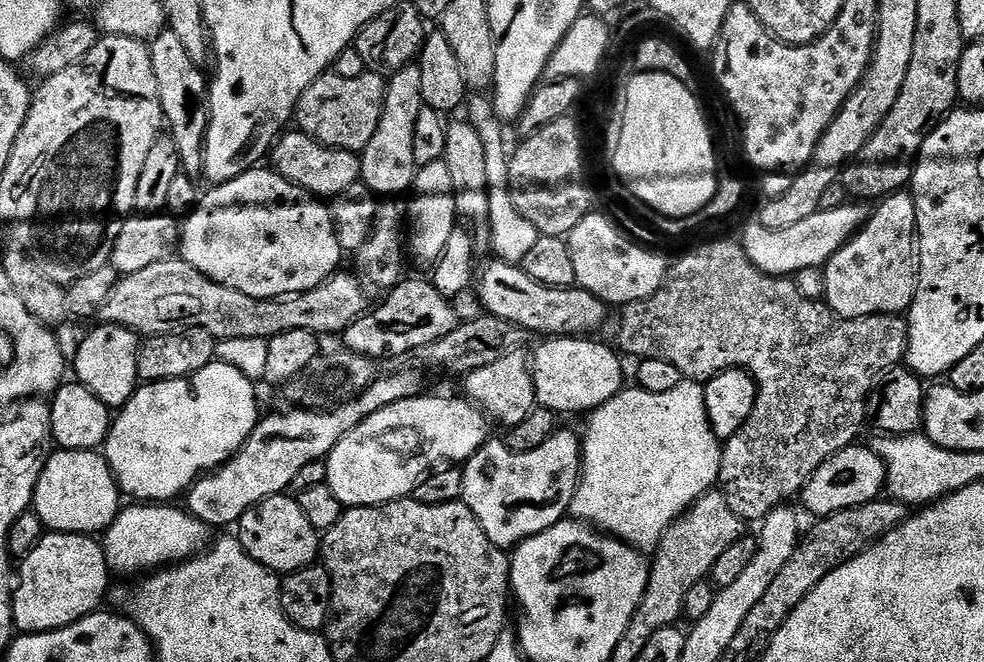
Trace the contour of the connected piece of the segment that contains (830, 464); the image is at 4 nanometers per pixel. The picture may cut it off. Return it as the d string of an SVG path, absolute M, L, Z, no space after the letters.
M853 446L844 448L831 456L825 464L808 479L802 493L802 501L813 512L813 517L823 518L834 512L841 512L854 506L869 504L885 491L888 475L884 469L882 458L872 451L871 447Z

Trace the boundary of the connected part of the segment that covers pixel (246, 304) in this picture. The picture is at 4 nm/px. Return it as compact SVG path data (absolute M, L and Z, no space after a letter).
M171 258L119 279L100 311L100 318L103 323L123 326L150 338L191 328L204 329L219 341L238 338L270 341L292 330L336 336L366 314L370 306L365 285L357 275L354 276L338 272L304 294L275 300L254 299L211 281L184 259Z

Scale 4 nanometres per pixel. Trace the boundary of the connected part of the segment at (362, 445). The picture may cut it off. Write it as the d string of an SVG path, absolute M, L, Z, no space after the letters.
M415 396L397 401L366 417L338 442L325 461L325 483L346 508L407 499L434 464L464 464L473 457L489 439L487 423L484 412L464 398Z

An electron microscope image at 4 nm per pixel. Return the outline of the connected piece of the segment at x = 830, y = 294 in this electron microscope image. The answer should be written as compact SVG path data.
M911 191L893 192L892 195L879 201L875 208L865 220L863 228L848 243L841 246L823 267L826 278L824 300L837 316L845 316L848 320L907 313L908 307L912 305L912 299L916 297L918 237L916 235L916 203Z

